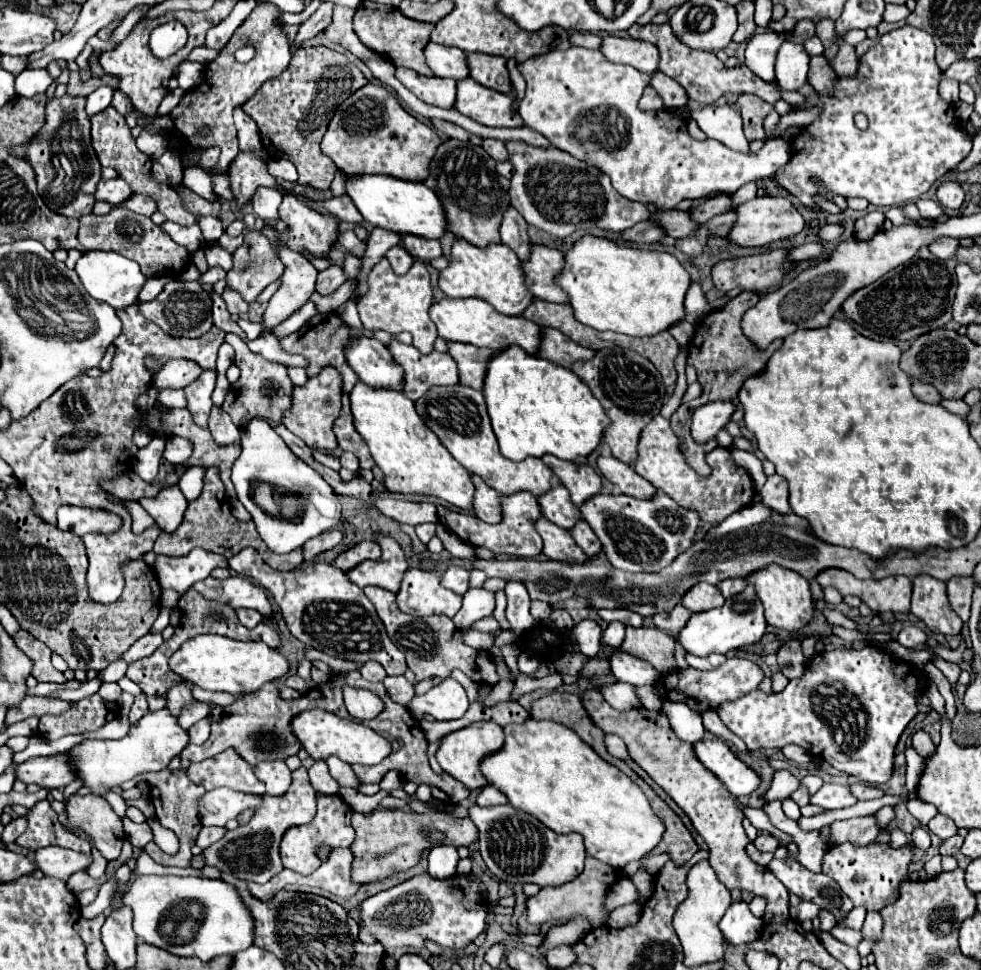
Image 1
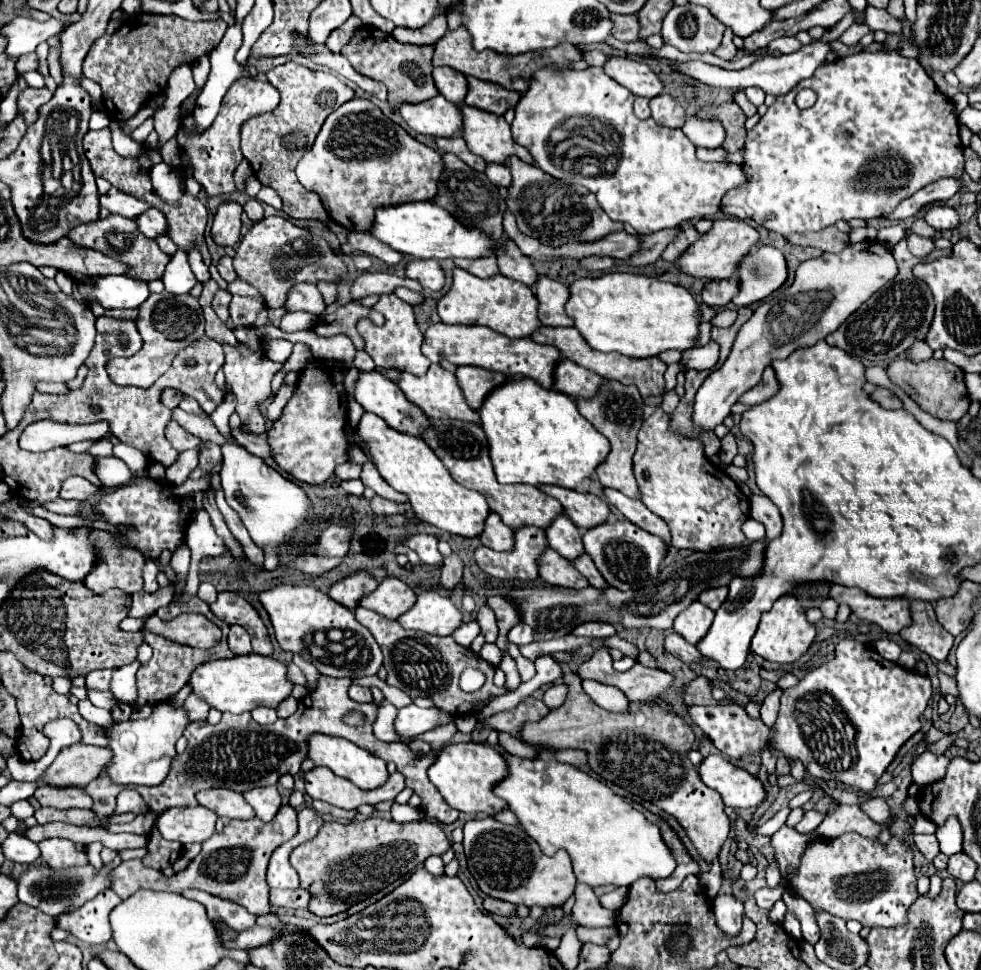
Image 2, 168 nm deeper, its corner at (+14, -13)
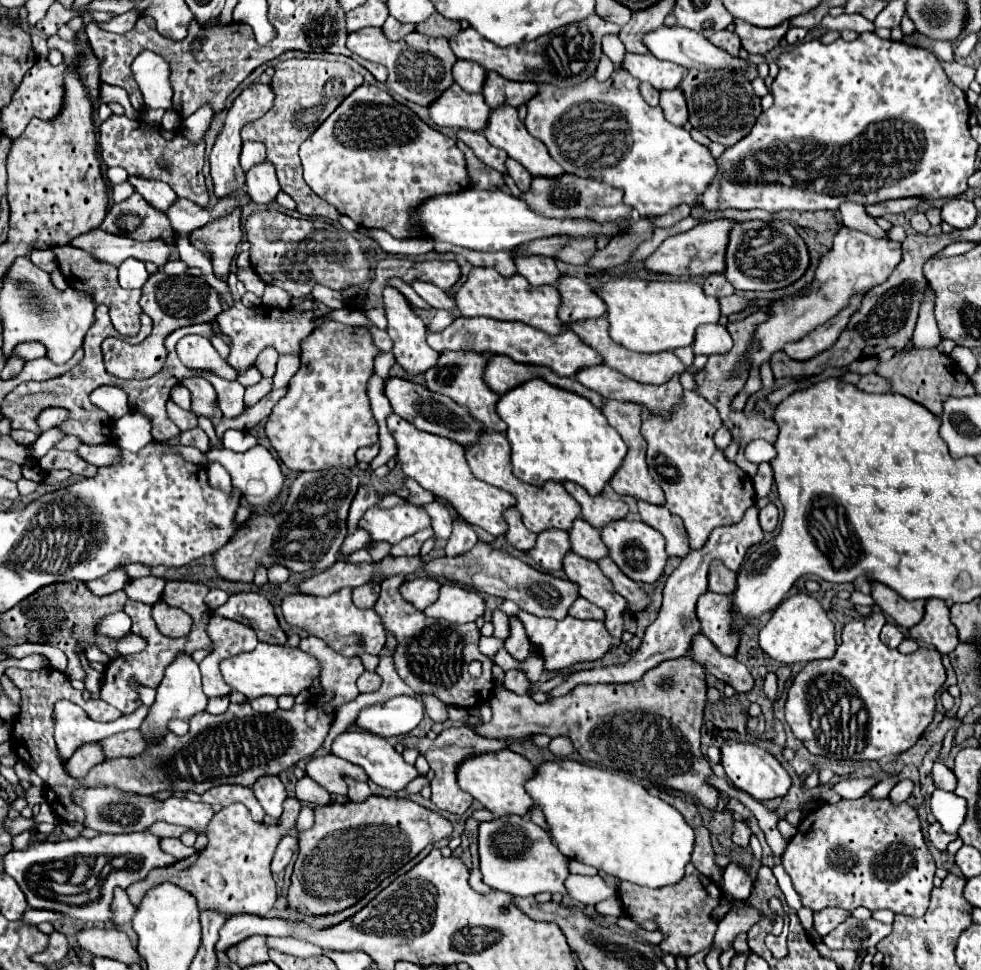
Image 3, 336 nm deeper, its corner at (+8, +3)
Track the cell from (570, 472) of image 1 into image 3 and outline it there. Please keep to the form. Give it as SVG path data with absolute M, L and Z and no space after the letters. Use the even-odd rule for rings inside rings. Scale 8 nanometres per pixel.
M563 482L563 486L581 504L583 518L587 518L587 522L595 528L601 528L611 520L625 518L629 510L623 500L611 500L605 494L591 496L585 488L579 488L579 484L571 484L571 482Z

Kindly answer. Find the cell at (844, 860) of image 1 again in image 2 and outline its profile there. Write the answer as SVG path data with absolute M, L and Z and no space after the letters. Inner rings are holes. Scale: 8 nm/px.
M847 832L837 838L821 838L809 842L809 846L801 854L797 870L789 880L789 888L795 896L807 900L813 906L813 912L829 912L843 920L857 920L869 928L889 928L907 924L907 912L919 896L911 846L895 836L887 844L881 844L879 840L857 836L857 832Z

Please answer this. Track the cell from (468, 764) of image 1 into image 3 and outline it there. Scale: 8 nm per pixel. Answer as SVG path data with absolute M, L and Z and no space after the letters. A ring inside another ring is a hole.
M507 748L497 750L497 752L485 752L485 754L473 754L467 756L459 766L457 766L457 782L459 788L469 792L475 800L479 800L487 810L491 810L495 816L505 816L505 814L519 814L525 816L529 808L533 806L533 800L525 792L525 780L535 774L533 764L523 758L521 754L515 754Z

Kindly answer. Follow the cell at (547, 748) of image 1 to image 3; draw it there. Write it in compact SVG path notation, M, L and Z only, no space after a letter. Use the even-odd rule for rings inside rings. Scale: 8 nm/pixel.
M557 758L541 762L535 776L527 780L525 788L535 806L543 810L555 846L571 860L589 864L597 870L617 876L619 880L629 880L647 888L675 884L679 876L683 876L685 864L691 860L695 840L693 828L671 804L651 796L639 781L623 772L577 762L571 758Z

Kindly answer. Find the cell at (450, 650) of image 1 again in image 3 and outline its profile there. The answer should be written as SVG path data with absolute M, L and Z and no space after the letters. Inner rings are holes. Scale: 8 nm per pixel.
M391 576L381 582L381 594L375 602L375 612L381 616L381 622L387 632L397 638L397 648L393 654L395 670L399 678L409 684L417 694L435 694L443 704L453 704L461 708L471 708L475 704L487 702L493 692L491 666L493 660L479 652L479 628L475 622L469 624L451 624L447 620L431 620L413 604L407 604L399 596L399 584L405 576ZM471 660L483 662L483 674L471 678L467 666Z

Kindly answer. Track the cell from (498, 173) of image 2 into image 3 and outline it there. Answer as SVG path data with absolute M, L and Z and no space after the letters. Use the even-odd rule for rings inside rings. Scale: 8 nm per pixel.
M507 158L505 166L507 166L507 174L515 180L515 184L519 186L519 190L525 192L529 188L529 184L531 184L531 174L519 162L515 162L511 158Z

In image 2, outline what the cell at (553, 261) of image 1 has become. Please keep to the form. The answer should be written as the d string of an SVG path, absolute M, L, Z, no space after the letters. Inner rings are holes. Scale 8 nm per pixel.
M539 278L535 284L535 296L539 300L539 320L543 326L573 326L573 318L565 314L569 300L569 288L551 278Z

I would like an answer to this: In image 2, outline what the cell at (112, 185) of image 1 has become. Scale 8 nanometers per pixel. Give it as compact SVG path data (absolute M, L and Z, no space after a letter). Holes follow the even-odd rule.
M111 188L109 194L101 196L101 206L107 208L109 212L113 214L121 214L125 218L135 218L135 216L141 216L141 212L149 210L151 204L143 202L143 200L137 200L125 192L121 192L119 188Z

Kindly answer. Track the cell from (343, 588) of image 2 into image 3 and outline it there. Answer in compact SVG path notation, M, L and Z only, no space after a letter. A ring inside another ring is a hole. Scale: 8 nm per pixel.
M375 582L353 588L353 602L359 608L373 608L377 598L379 598L379 584Z

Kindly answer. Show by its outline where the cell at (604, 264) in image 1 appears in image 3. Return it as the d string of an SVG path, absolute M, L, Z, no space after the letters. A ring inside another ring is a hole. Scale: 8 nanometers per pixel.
M617 276L597 290L607 306L609 336L631 352L663 352L679 346L691 346L695 328L707 322L719 322L719 300L705 296L703 288L689 280L643 280L639 276Z

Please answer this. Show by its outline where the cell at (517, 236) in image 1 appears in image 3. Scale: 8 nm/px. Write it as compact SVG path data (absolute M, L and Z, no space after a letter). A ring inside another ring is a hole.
M515 254L515 266L521 276L525 276L533 286L541 284L555 284L559 280L561 272L555 266L555 260L547 256L521 256Z

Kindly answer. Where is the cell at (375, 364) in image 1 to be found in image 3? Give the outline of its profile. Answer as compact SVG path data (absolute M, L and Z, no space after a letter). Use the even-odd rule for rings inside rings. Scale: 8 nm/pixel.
M389 376L385 380L385 396L389 398L393 412L399 414L401 418L405 418L407 422L411 422L413 426L417 426L419 430L425 430L425 432L431 432L437 436L447 436L461 446L475 442L479 438L479 432L483 430L483 424L475 422L475 418L471 418L463 406L455 404L451 398L447 398L443 394L435 394L435 392L427 390L421 384L415 384L415 382L397 378L397 376Z

